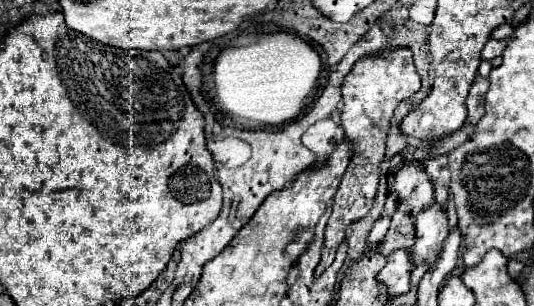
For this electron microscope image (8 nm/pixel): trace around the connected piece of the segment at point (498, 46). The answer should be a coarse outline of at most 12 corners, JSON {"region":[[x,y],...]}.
{"region":[[493,39],[485,43],[481,57],[491,61],[505,51],[509,39]]}

